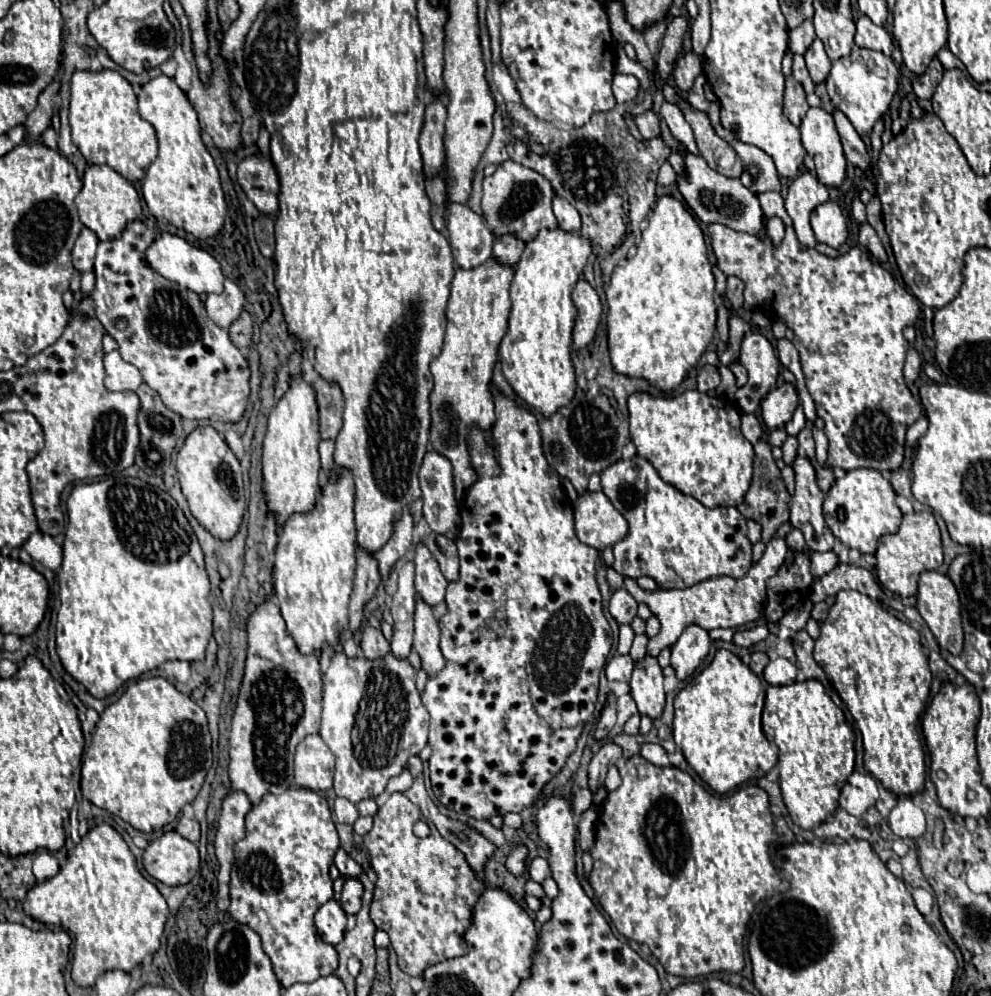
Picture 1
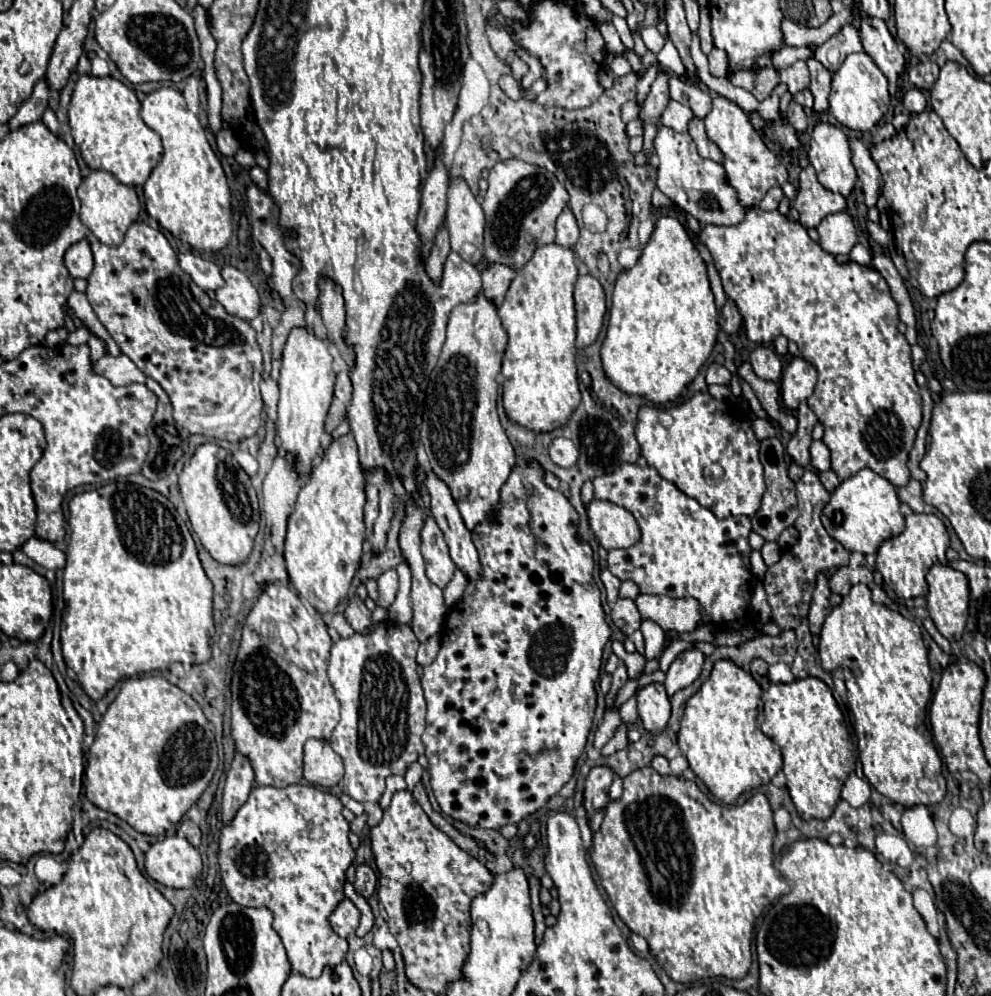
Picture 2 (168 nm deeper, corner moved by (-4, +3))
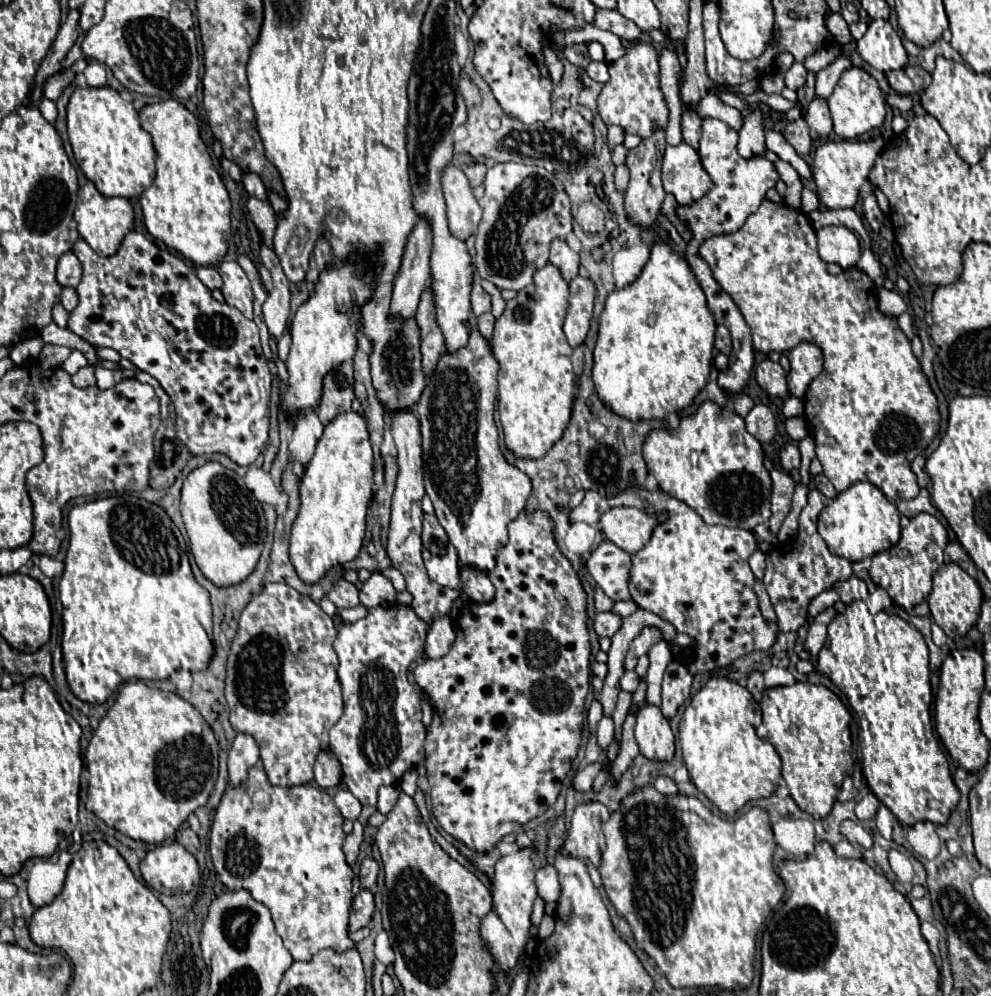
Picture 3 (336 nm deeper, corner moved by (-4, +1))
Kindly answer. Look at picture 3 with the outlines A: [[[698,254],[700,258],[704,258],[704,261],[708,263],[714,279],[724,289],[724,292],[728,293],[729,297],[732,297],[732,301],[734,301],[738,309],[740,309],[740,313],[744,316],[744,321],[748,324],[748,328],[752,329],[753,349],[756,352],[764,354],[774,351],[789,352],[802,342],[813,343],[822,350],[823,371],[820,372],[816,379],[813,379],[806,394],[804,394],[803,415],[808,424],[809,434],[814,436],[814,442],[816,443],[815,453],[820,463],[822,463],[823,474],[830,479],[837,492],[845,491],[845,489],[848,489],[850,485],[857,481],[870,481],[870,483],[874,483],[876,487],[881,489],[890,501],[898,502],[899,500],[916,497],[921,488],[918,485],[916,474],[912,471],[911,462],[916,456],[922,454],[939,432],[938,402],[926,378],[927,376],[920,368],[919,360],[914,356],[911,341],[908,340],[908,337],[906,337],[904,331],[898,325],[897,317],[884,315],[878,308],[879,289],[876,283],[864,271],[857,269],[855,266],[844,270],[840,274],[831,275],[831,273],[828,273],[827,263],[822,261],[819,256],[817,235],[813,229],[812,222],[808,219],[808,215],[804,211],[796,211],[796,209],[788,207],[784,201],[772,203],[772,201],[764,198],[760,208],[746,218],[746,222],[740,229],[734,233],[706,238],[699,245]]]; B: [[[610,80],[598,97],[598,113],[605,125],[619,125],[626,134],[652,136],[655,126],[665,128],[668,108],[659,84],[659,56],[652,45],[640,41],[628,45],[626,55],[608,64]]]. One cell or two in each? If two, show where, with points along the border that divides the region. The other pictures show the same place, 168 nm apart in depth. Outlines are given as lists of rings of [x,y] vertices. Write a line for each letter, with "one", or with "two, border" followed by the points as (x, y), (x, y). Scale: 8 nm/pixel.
A: one
B: one

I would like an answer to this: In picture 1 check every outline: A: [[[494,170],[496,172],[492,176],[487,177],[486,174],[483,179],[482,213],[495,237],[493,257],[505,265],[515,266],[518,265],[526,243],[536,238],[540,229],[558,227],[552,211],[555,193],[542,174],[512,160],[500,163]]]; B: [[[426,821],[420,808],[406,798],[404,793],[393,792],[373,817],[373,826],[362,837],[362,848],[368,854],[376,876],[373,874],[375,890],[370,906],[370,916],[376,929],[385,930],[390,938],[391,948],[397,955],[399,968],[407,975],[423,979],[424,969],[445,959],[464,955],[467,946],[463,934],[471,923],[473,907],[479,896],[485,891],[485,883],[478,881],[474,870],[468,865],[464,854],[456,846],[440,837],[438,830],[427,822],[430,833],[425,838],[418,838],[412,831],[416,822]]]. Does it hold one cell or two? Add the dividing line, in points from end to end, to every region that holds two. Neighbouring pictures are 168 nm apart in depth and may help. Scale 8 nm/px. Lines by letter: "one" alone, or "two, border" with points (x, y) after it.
A: two, border (495, 237), (501, 236), (504, 233), (514, 232), (525, 243)
B: one

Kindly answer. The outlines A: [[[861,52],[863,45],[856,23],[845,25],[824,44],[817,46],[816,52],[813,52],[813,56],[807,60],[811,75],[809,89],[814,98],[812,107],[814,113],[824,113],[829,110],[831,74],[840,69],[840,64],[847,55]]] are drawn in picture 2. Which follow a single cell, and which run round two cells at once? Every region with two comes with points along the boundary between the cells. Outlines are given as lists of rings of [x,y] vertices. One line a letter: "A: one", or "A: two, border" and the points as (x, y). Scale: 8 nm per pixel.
A: two, border (812, 57), (822, 65), (830, 74)

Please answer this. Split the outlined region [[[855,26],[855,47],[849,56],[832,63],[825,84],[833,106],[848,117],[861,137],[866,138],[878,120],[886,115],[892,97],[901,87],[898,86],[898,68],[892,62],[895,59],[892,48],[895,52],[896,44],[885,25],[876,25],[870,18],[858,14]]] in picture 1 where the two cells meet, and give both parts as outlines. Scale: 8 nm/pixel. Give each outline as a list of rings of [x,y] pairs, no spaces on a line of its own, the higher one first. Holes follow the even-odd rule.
[[[858,14],[855,26],[855,47],[879,51],[889,57],[894,56],[892,48],[895,52],[896,44],[892,35],[885,29],[885,25],[876,25],[870,18]]]
[[[853,47],[849,56],[832,63],[826,77],[825,84],[833,106],[848,117],[854,130],[863,138],[870,136],[874,125],[886,115],[892,97],[901,88],[898,86],[898,68],[892,62],[894,59],[894,56],[885,56],[879,51]]]

